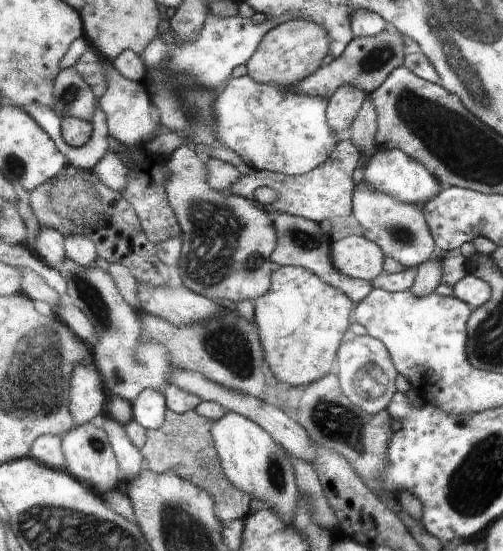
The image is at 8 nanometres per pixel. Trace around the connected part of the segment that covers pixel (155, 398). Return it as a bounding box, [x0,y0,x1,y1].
[133,389,167,430]

